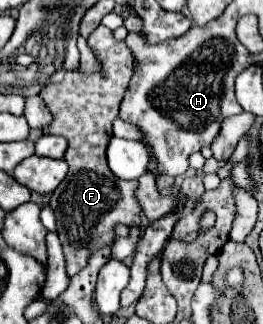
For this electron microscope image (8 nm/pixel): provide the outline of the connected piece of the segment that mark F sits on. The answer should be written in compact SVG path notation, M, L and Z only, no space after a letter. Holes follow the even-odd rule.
M99 25L87 41L91 49L97 49L97 57L103 61L101 73L83 75L67 71L61 83L45 85L41 91L41 99L53 113L53 123L49 129L43 129L43 133L57 133L69 141L63 157L69 163L69 173L67 179L53 191L49 201L57 219L57 235L63 245L69 277L87 265L93 251L113 245L117 223L127 227L139 227L141 223L141 209L133 197L137 181L113 177L105 165L105 145L113 135L111 123L119 115L119 103L133 75L133 55L127 45L123 41L115 41L111 29L103 25ZM91 127L101 127L101 131L91 131Z

